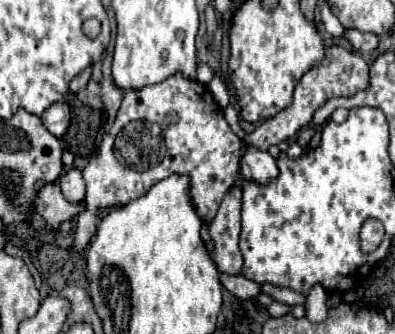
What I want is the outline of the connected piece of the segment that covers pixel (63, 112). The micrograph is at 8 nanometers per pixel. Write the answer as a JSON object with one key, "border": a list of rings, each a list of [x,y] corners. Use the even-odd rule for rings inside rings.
{"border":[[[65,101],[53,103],[51,107],[47,107],[47,109],[43,111],[41,121],[43,121],[43,125],[45,125],[55,137],[61,137],[61,135],[67,131],[69,121],[71,121],[69,103],[65,103]]]}

